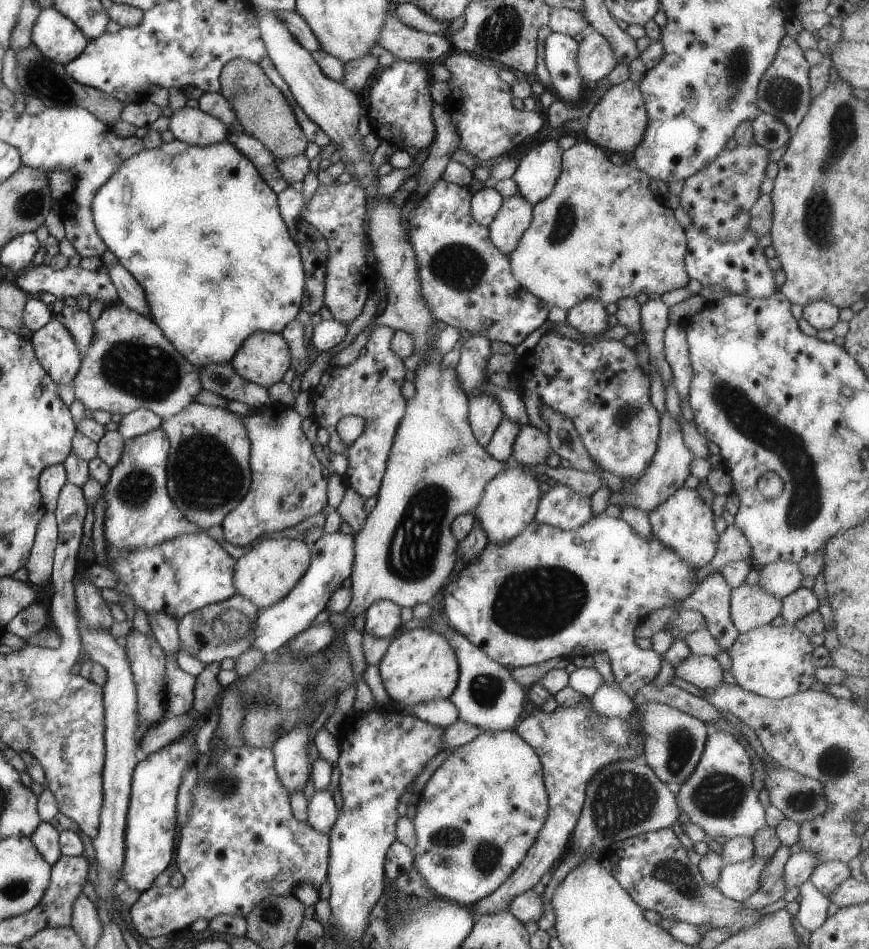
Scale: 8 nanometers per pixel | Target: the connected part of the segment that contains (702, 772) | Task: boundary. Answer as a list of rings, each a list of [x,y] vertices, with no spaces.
[[[715,731],[706,736],[704,747],[694,771],[674,790],[678,808],[699,826],[708,838],[723,836],[752,837],[765,825],[764,807],[757,801],[751,787],[749,754],[733,735]]]

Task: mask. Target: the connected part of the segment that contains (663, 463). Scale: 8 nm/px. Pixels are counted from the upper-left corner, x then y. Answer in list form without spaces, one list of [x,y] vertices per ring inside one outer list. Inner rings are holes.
[[[667,410],[659,415],[659,434],[656,442],[656,451],[651,457],[651,462],[636,481],[631,481],[630,494],[623,489],[610,492],[606,501],[609,505],[617,505],[619,508],[623,505],[631,505],[642,510],[647,515],[660,502],[670,497],[683,484],[685,478],[690,475],[688,473],[688,464],[693,456],[691,451],[684,445],[682,430],[680,429],[682,425]]]

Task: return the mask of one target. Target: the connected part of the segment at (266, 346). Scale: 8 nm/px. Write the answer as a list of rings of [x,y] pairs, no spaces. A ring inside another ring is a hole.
[[[251,333],[229,363],[243,380],[269,388],[289,368],[290,350],[281,333]]]

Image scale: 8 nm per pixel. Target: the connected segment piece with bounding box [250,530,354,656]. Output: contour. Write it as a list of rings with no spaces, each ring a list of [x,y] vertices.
[[[339,532],[323,533],[310,547],[310,563],[297,584],[277,603],[259,608],[256,614],[254,639],[250,646],[257,648],[266,656],[283,648],[287,641],[311,626],[313,620],[321,615],[333,591],[341,586],[352,573],[354,563],[354,535]]]

